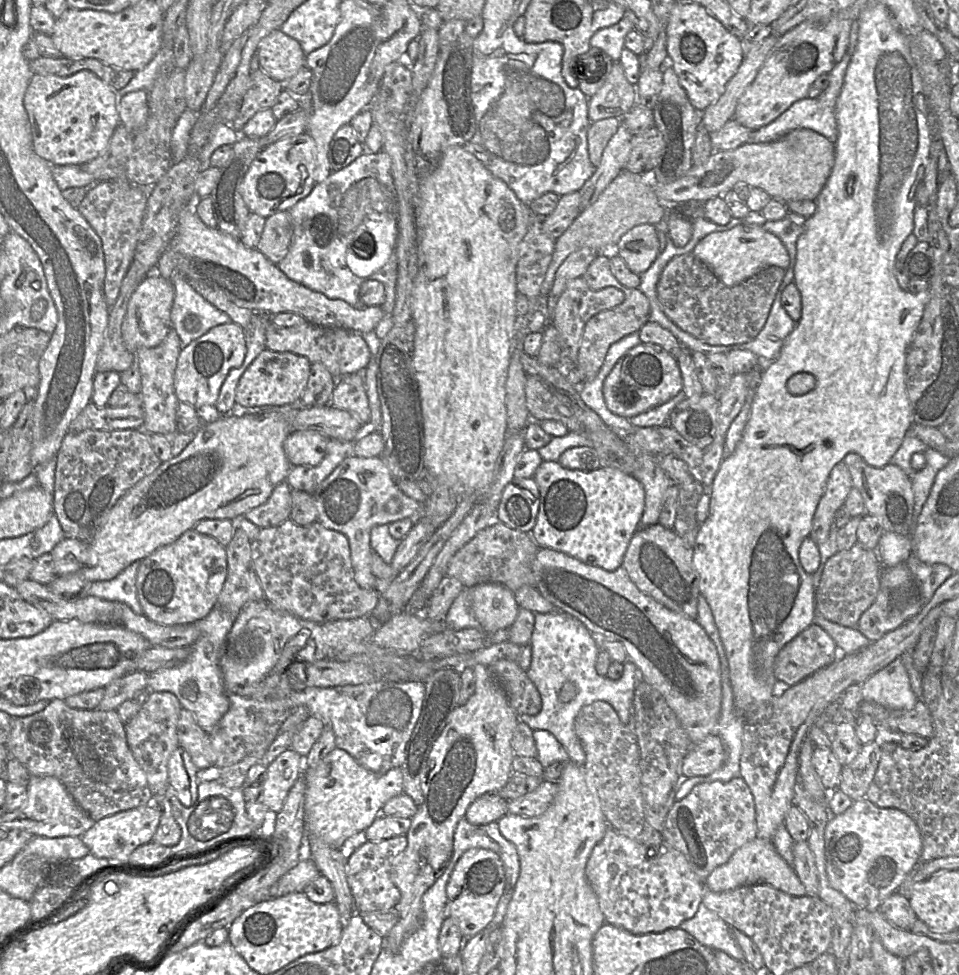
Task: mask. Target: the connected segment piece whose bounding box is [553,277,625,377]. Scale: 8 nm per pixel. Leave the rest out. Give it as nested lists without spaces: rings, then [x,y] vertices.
[[[583,277],[573,279],[568,283],[566,289],[557,299],[553,313],[553,325],[561,335],[561,355],[557,369],[563,376],[567,377],[577,367],[582,336],[587,322],[596,314],[619,306],[624,300],[624,293],[617,288],[607,287],[594,291]]]

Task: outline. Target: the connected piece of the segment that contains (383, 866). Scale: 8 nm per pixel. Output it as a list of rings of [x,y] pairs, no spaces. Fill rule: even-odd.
[[[406,836],[371,842],[367,841],[348,858],[347,881],[359,913],[395,909],[401,899],[400,890],[391,879],[393,861],[408,845]]]

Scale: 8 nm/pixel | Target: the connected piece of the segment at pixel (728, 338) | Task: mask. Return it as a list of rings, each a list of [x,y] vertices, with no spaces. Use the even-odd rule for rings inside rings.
[[[692,252],[673,257],[663,269],[657,283],[657,297],[666,316],[682,330],[710,345],[733,345],[752,341],[768,318],[785,269],[769,266],[741,282],[728,287]]]

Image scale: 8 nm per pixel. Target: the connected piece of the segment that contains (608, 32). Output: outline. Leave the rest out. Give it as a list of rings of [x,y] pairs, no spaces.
[[[625,14],[615,25],[598,30],[592,36],[590,44],[606,53],[613,62],[619,62],[622,50],[625,48],[625,37],[632,30],[635,30],[634,24]]]

